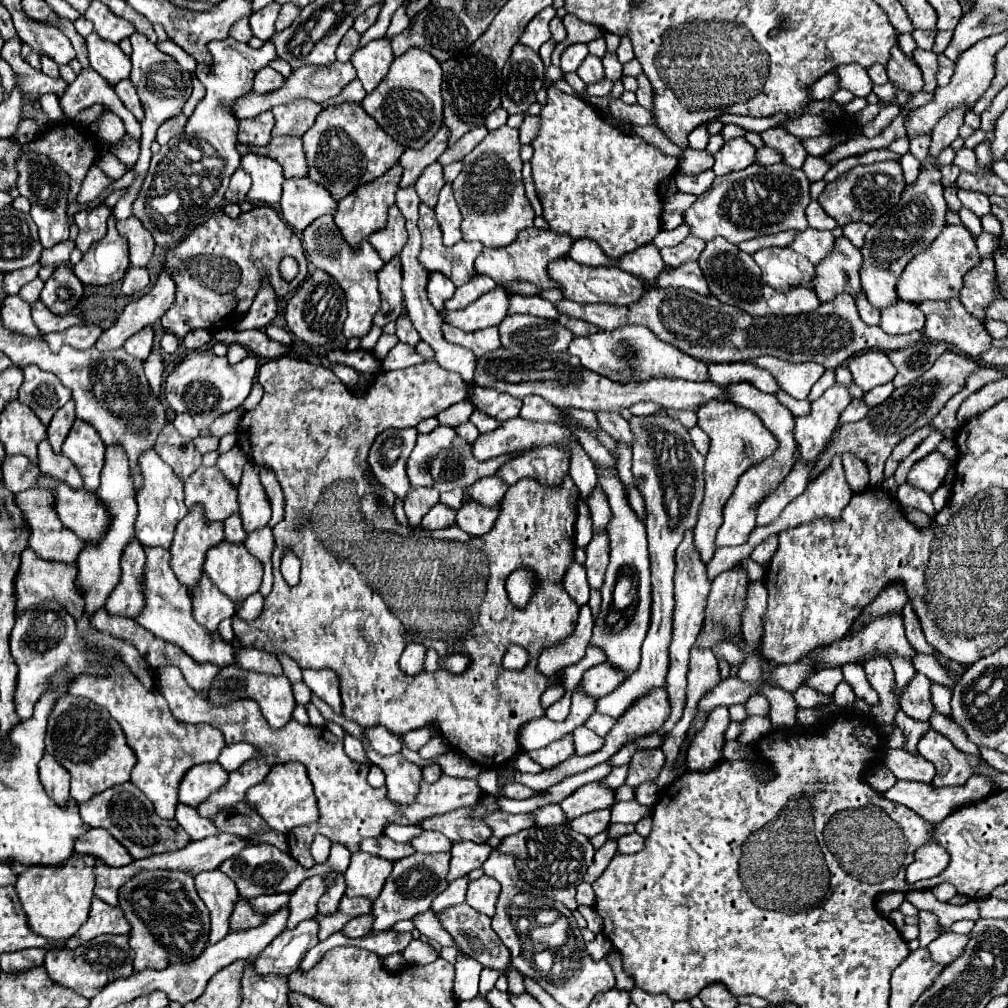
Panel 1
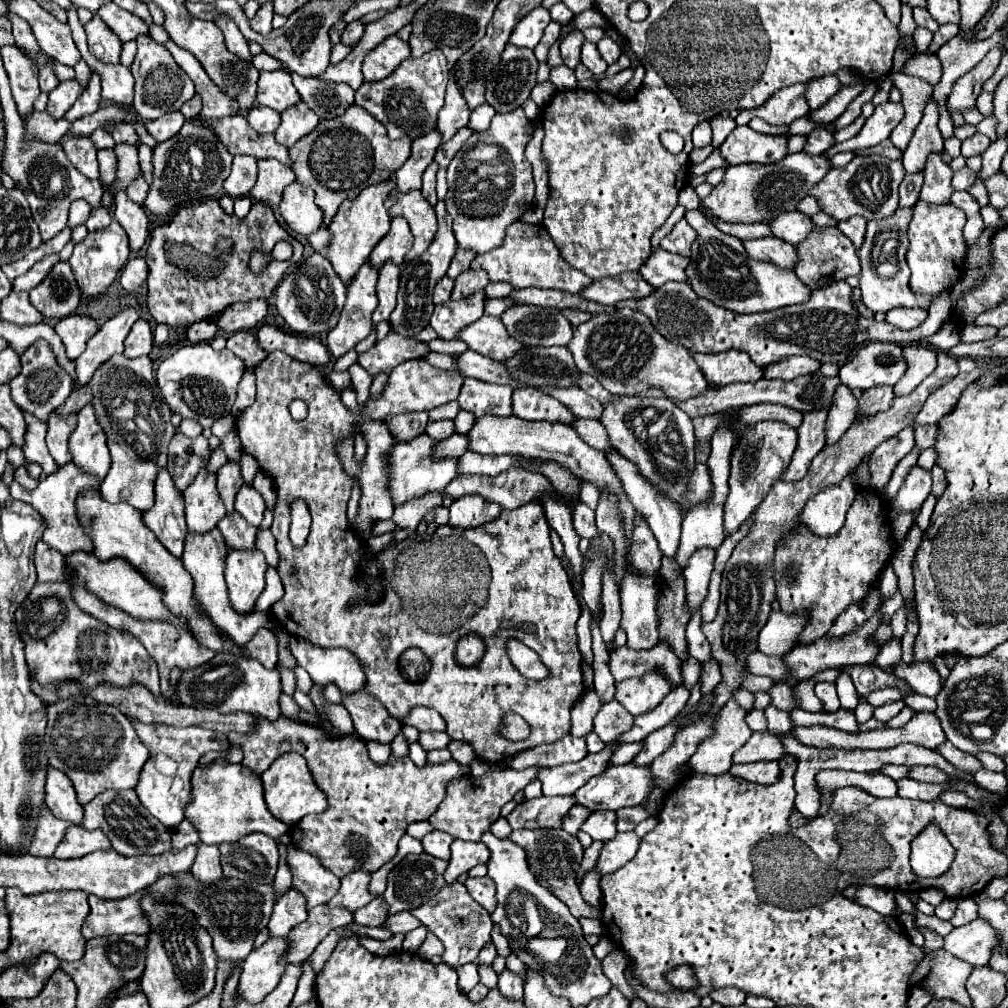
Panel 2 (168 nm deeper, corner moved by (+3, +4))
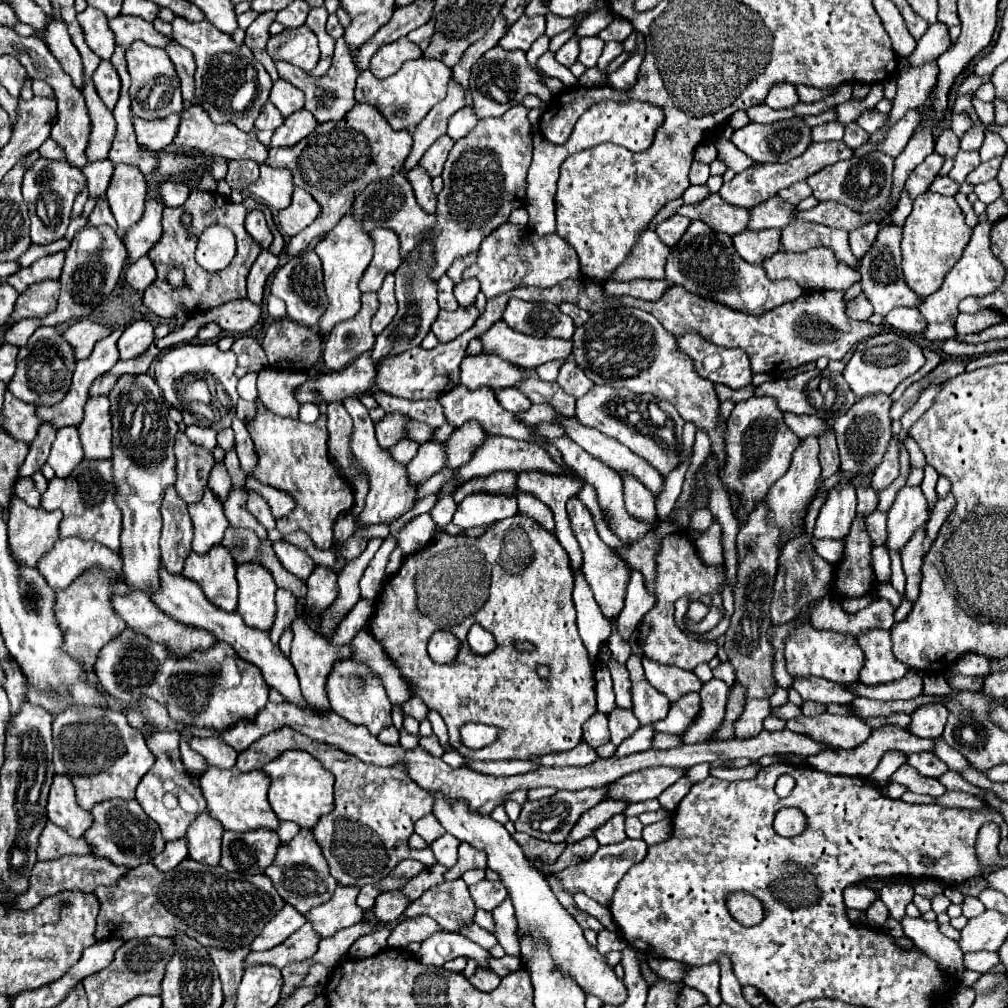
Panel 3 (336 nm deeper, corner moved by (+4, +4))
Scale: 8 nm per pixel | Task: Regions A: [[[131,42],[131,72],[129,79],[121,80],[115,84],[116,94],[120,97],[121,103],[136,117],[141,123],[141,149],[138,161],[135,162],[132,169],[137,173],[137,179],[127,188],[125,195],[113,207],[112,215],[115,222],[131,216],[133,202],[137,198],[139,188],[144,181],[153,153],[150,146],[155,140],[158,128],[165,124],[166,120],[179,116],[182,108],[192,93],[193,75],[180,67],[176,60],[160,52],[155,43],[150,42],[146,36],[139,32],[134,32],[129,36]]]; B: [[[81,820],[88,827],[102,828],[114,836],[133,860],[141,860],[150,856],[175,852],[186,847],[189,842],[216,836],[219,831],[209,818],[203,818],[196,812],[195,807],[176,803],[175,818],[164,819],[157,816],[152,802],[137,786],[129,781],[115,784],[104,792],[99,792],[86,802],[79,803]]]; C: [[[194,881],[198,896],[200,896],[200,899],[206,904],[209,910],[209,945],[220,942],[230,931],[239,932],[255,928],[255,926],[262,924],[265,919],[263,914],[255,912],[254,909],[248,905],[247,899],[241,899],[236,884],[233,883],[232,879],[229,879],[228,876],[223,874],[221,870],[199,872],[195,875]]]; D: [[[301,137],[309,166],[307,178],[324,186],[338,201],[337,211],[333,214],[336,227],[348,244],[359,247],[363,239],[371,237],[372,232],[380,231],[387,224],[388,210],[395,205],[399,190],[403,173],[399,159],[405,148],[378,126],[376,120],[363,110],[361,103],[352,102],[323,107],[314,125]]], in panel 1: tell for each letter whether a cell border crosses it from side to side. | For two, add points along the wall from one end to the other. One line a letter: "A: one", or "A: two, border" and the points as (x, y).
A: two, border (128, 79), (135, 87), (139, 102), (143, 107), (144, 117), (141, 122)
B: two, border (175, 818), (183, 829), (191, 840)
C: two, border (240, 899), (235, 903), (231, 911), (229, 918), (229, 928), (231, 930)
D: two, border (398, 163), (394, 163), (378, 177), (356, 186), (337, 200)

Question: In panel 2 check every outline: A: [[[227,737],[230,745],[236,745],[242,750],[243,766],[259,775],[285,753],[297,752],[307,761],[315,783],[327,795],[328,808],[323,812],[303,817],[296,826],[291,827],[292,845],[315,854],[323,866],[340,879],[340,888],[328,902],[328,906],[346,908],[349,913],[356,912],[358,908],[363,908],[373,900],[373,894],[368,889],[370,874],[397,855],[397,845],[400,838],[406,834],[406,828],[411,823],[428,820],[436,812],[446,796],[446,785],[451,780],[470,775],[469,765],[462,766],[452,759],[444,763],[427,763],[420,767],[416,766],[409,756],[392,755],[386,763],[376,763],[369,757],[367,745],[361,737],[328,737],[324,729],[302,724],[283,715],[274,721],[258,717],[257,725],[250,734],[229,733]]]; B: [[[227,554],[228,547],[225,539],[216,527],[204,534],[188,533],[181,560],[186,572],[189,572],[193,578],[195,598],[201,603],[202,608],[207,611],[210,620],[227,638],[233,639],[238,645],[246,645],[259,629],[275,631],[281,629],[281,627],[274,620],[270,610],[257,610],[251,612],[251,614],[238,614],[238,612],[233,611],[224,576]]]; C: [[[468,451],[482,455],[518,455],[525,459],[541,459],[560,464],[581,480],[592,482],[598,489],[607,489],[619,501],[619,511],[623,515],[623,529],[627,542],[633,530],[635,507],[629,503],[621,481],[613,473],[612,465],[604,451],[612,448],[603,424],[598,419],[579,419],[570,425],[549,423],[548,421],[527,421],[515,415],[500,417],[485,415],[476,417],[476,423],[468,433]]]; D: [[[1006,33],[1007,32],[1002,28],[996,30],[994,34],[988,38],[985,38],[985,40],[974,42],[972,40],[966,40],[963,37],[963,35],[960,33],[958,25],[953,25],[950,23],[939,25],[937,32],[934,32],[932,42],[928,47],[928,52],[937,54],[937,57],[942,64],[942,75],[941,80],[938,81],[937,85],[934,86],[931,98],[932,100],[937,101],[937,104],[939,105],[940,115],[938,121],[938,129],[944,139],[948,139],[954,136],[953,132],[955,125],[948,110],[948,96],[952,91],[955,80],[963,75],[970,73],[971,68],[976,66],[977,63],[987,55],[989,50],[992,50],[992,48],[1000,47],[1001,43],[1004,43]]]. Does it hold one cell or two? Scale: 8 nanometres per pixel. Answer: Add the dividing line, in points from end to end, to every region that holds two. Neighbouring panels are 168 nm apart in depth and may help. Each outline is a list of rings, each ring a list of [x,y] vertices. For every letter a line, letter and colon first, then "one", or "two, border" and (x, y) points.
A: two, border (369, 875), (362, 869), (356, 869), (345, 874), (340, 879)
B: one
C: two, border (569, 426), (590, 446), (603, 451)
D: two, border (960, 34), (945, 41), (936, 53)

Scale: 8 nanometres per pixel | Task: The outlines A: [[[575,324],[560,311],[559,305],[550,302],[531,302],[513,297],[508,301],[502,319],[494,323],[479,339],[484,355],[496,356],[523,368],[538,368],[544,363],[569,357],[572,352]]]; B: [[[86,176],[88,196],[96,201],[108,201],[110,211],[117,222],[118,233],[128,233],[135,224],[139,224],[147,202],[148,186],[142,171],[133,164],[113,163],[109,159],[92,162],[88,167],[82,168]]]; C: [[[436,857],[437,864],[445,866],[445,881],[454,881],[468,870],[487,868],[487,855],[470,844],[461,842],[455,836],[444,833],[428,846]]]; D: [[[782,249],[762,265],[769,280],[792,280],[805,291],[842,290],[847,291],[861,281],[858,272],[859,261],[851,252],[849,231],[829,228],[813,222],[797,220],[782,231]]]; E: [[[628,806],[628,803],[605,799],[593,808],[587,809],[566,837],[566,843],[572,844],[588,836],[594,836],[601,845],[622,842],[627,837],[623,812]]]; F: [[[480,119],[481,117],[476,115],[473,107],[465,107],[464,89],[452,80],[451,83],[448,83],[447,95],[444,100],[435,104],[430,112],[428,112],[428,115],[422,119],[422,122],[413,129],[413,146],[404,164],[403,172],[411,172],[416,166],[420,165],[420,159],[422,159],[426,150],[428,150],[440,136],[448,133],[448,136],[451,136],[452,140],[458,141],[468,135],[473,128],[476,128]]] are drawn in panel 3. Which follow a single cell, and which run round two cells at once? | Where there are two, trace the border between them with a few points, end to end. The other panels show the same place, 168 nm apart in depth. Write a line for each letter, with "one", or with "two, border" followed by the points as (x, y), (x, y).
A: two, border (501, 320), (524, 334), (570, 340)
B: two, border (115, 163), (105, 191), (105, 198)
C: two, border (461, 842), (456, 850), (456, 861), (446, 868)
D: two, border (783, 251), (803, 252), (811, 248), (823, 246), (827, 247), (839, 261), (856, 269)
E: two, border (622, 813), (615, 813), (604, 823), (596, 827), (592, 831), (593, 835)
F: two, border (465, 107), (456, 111), (448, 119), (447, 132)

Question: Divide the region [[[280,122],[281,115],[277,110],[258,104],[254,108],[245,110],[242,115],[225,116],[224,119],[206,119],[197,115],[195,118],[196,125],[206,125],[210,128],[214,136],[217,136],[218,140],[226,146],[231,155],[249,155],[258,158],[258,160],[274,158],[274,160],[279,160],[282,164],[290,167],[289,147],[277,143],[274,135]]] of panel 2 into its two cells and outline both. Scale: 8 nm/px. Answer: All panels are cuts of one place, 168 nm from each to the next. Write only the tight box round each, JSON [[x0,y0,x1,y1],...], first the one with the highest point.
[[244,104,281,135],[195,114,291,166]]

